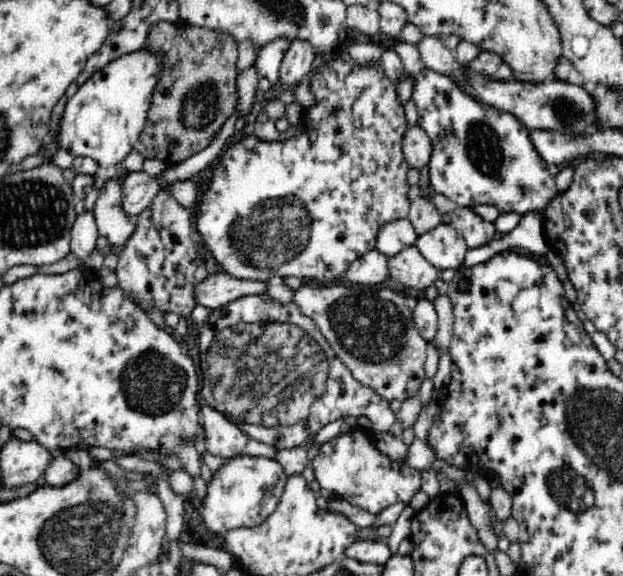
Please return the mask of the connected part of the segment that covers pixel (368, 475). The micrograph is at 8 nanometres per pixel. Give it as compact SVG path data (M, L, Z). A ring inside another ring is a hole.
M354 427L346 434L338 435L323 443L320 453L312 459L312 471L314 472L315 480L326 491L330 491L332 497L341 498L343 501L360 507L368 511L368 513L378 513L390 507L390 505L398 502L410 502L410 499L420 489L420 471L414 470L404 463L402 460L392 460L388 456L384 456L372 447L370 441L372 438L365 433L366 430L362 427Z

